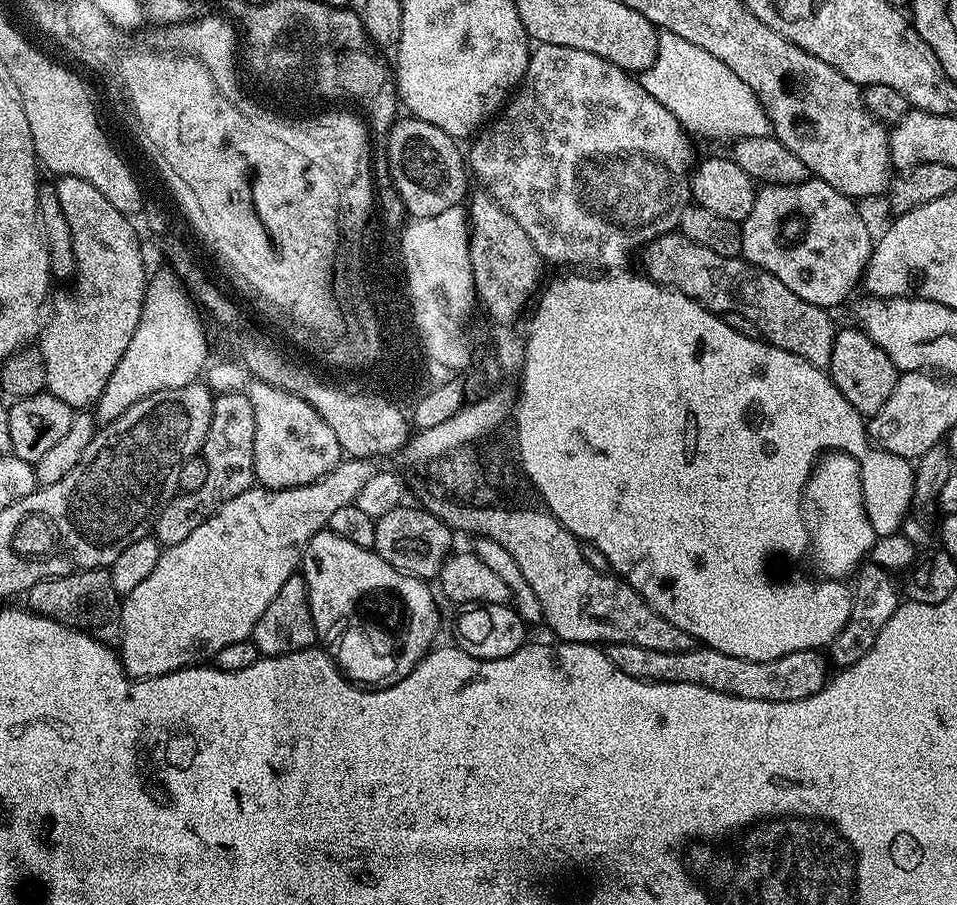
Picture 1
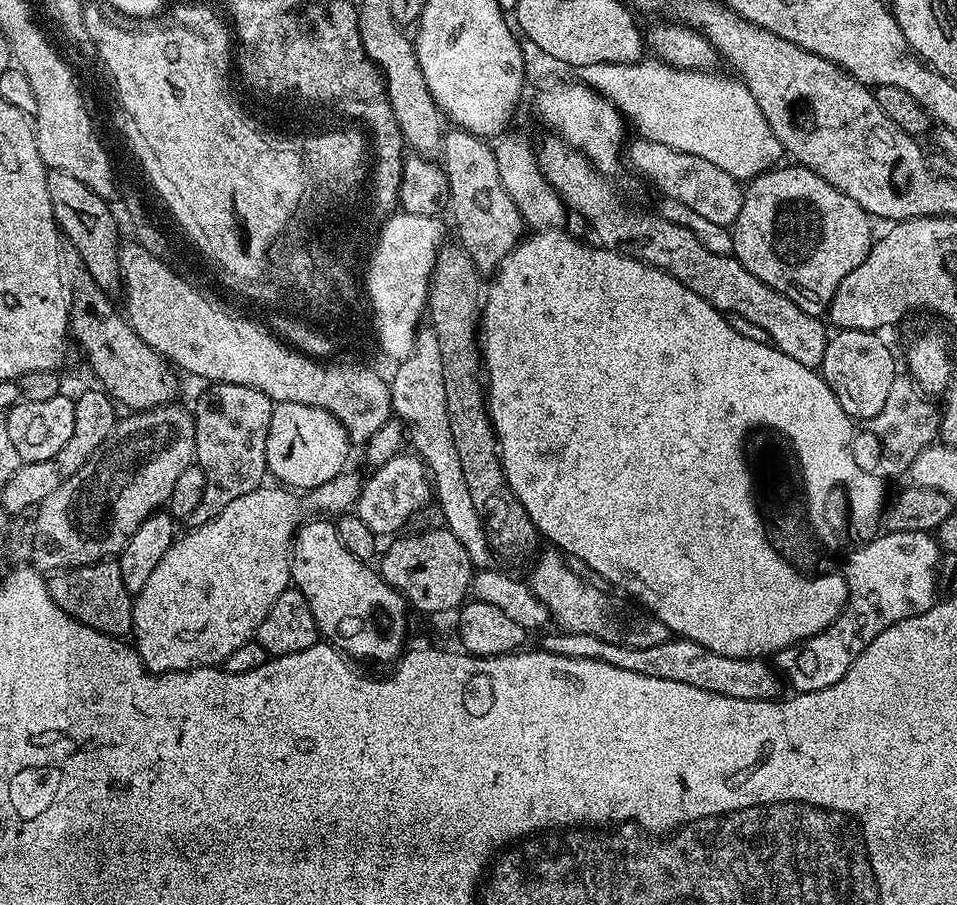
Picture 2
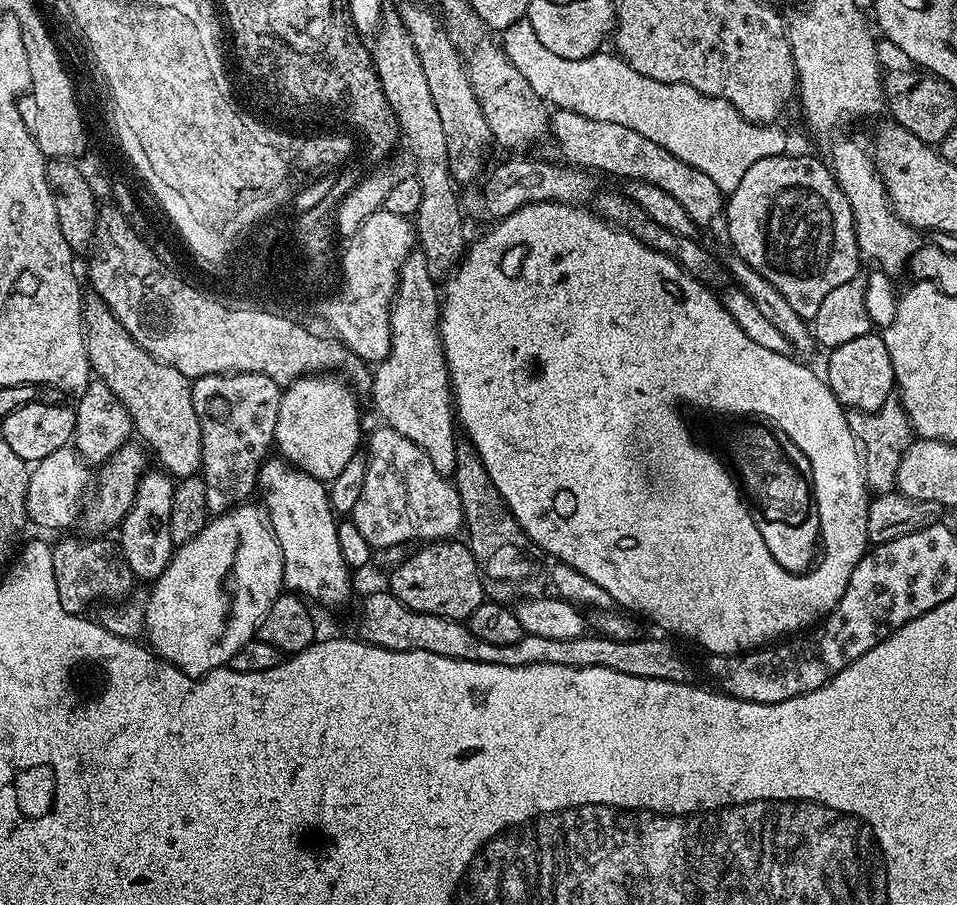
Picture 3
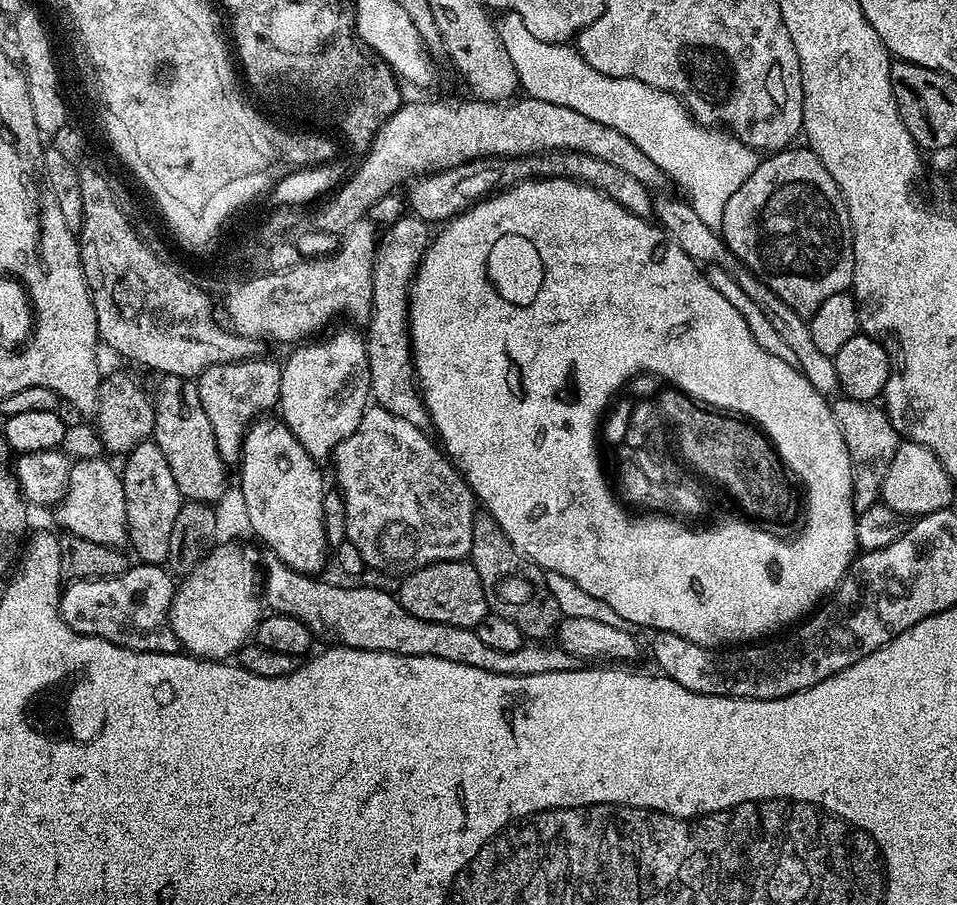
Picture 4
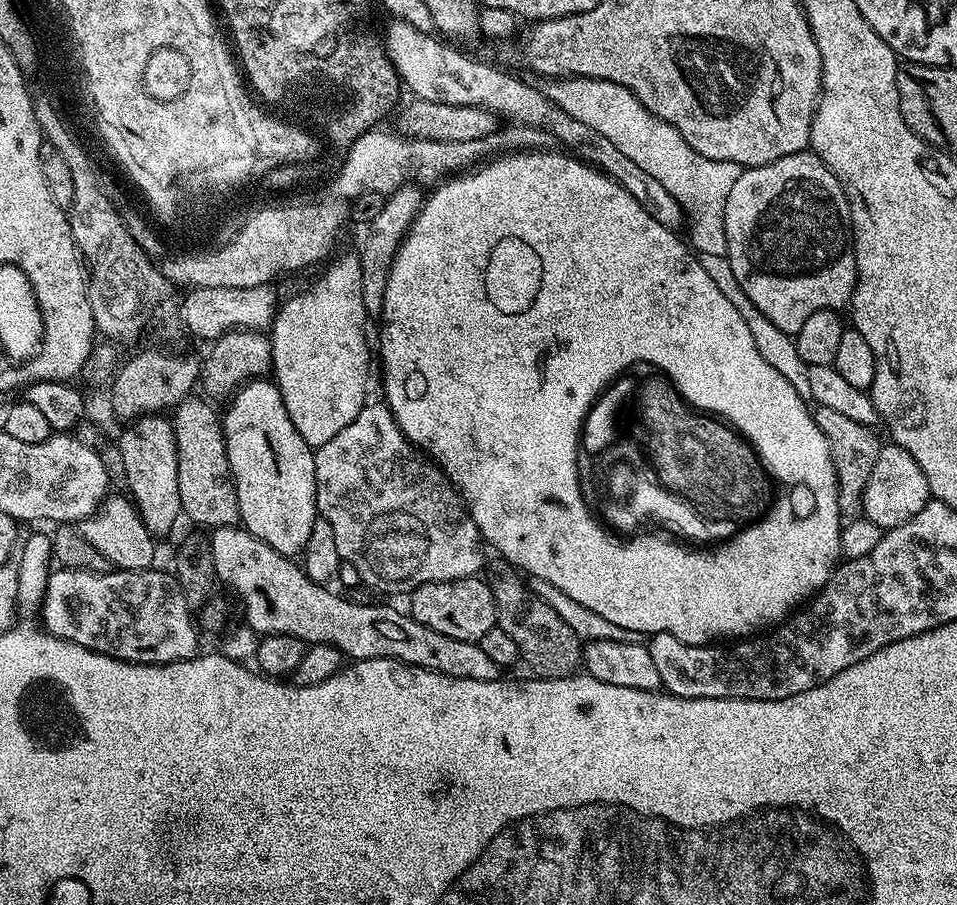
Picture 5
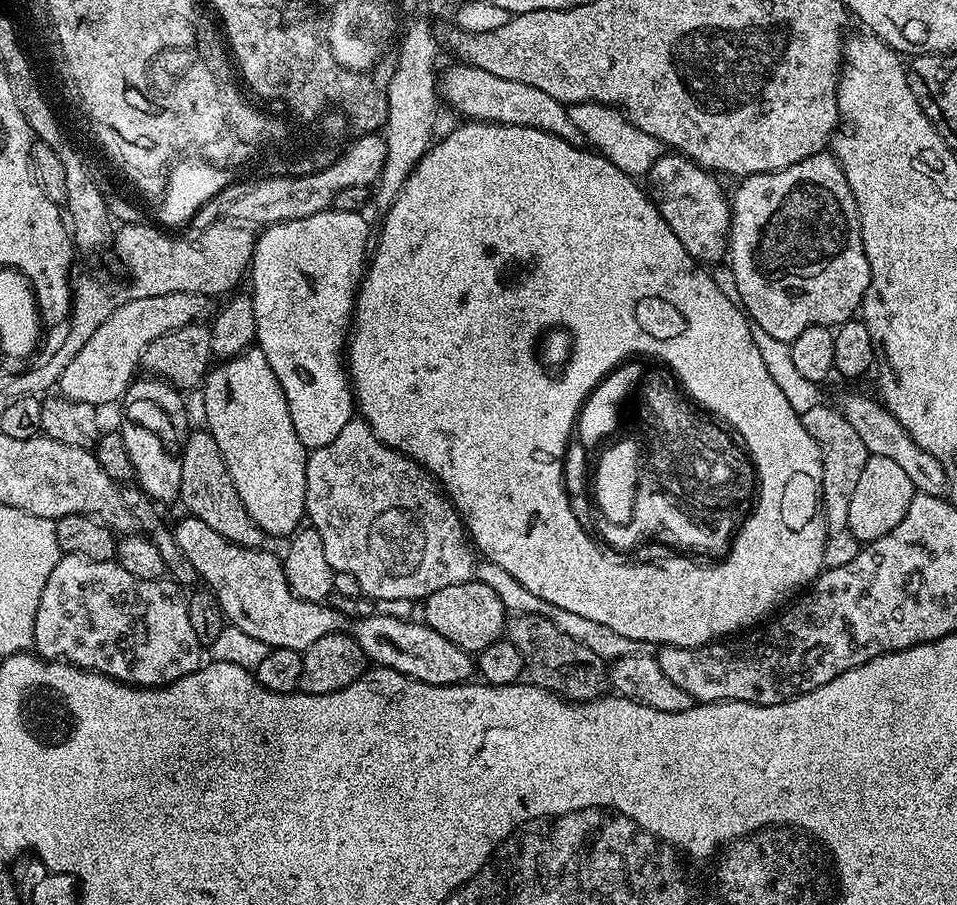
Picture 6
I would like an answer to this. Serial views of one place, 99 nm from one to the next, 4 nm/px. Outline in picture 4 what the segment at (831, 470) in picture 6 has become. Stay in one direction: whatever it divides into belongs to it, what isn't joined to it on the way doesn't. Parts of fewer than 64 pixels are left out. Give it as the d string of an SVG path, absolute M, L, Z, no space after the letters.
M836 398L831 401L831 406L834 418L842 430L846 450L850 454L852 501L854 510L859 514L862 510L870 510L870 506L881 503L882 478L886 478L886 470L902 442L902 437L894 430L888 413L875 403Z

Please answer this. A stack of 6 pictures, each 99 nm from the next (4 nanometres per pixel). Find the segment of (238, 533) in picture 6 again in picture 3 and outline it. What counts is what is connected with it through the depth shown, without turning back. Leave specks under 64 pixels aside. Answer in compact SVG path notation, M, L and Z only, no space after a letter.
M88 294L84 297L84 341L88 351L88 361L92 367L95 379L101 380L126 406L132 419L135 435L156 454L160 459L163 471L173 478L194 476L200 472L200 459L202 458L202 426L198 426L198 414L194 414L194 398L192 397L192 380L182 375L174 366L158 362L118 322L110 310L110 306L101 296Z

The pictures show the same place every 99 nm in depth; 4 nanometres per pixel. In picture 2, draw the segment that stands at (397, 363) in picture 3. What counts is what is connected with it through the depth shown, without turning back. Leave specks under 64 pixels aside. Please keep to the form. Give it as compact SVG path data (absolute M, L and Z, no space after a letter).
M424 330L417 335L414 341L415 347L404 360L399 361L397 370L390 376L392 390L393 413L405 425L410 426L410 444L414 447L415 455L424 461L429 473L434 477L434 496L440 499L440 512L444 515L443 527L448 529L462 546L466 546L466 554L470 554L470 562L477 569L488 570L493 567L494 553L488 541L488 529L484 527L484 519L478 514L473 499L470 498L470 489L466 486L466 474L462 474L462 462L458 458L458 450L454 450L454 438L450 430L450 418L448 417L448 399L446 398L446 386L444 385L444 367L442 366L442 354L438 350L438 338L430 330Z

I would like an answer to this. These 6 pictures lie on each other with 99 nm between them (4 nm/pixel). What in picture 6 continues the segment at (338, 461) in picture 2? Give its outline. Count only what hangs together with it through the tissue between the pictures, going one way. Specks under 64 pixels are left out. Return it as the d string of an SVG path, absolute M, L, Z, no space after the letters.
M332 208L327 212L310 214L310 218L298 218L287 220L281 224L269 224L263 229L264 233L256 236L256 248L252 252L252 266L250 269L250 280L252 276L252 309L254 310L254 322L256 323L256 344L262 350L266 362L274 370L282 390L286 394L286 406L290 410L290 422L294 422L294 434L302 442L306 449L321 448L326 442L334 442L342 426L354 419L354 397L352 385L346 371L346 341L350 335L352 317L356 311L356 293L364 279L366 261L370 256L370 236L368 240L368 220L364 212L347 212Z

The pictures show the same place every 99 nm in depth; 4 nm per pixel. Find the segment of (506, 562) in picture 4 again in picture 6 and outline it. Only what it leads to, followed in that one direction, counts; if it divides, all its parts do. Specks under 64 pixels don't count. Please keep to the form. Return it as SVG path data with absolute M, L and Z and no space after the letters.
M512 614L506 620L506 638L518 646L527 679L569 702L596 700L609 691L606 661L594 650L586 650L582 642L574 642L570 634L562 634L554 622L535 614Z

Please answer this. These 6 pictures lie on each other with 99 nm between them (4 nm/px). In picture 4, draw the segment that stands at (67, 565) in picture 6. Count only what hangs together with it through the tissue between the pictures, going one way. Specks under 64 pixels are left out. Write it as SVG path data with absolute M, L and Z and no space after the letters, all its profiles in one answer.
M133 563L122 574L103 580L69 579L60 592L60 613L78 634L97 636L135 652L180 652L181 646L168 621L178 587L172 572L158 564Z

